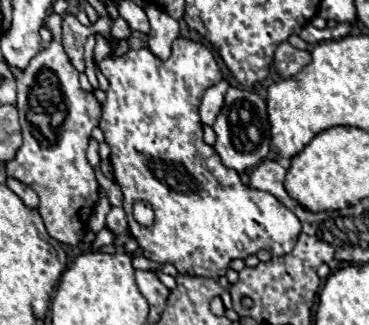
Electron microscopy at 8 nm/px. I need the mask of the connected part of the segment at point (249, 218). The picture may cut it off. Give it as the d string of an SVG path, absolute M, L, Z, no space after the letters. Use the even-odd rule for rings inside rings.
M178 37L172 43L172 55L166 61L158 59L148 47L128 49L120 57L110 55L102 59L100 71L110 83L102 105L100 129L110 147L114 179L124 193L124 211L130 233L138 241L144 257L158 263L174 263L180 273L218 279L226 275L232 259L246 259L260 249L266 249L272 257L286 255L294 249L302 229L298 217L280 205L268 191L244 185L240 175L234 169L224 167L214 147L206 145L202 139L202 121L198 115L202 95L224 77L216 57L206 45ZM138 201L146 201L154 209L154 223L150 227L140 225L132 217L134 203Z

